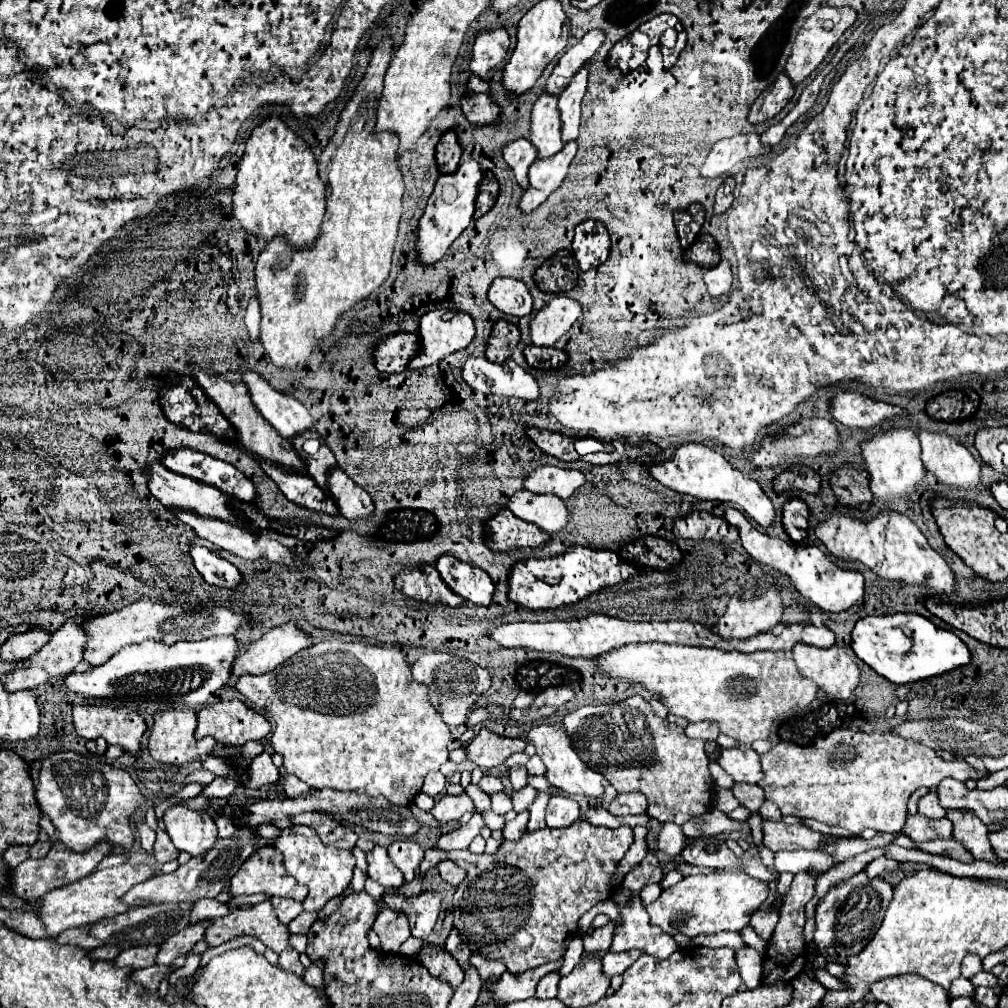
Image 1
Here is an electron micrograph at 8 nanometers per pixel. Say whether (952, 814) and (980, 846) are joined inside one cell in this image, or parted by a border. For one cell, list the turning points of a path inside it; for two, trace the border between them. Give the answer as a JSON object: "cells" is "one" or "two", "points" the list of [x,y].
{"cells":"one","points":[[960,833]]}

